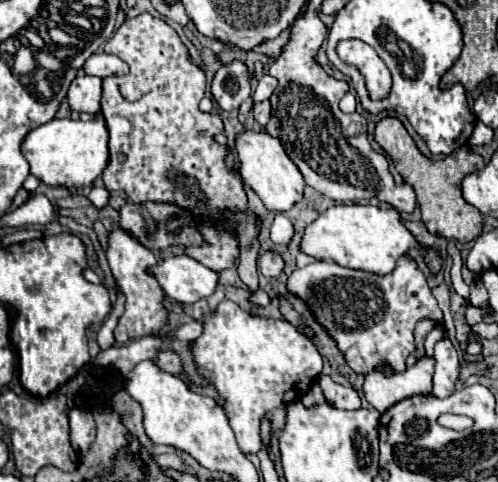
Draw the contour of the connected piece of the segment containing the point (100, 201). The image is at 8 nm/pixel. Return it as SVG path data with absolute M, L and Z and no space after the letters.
M91 187L89 201L91 201L97 209L101 209L101 207L105 207L107 201L109 201L109 191L107 191L105 187Z

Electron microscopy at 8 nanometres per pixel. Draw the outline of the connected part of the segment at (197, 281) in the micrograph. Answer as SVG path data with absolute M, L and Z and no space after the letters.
M173 255L159 261L149 273L157 279L165 295L179 303L195 303L209 297L217 285L217 273L187 255Z

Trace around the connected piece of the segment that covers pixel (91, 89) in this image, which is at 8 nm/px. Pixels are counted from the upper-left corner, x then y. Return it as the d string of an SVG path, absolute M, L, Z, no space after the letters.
M77 73L77 77L73 79L73 83L69 87L67 101L69 101L69 107L73 111L95 115L101 109L101 105L99 105L99 101L101 101L101 79L85 75L85 73Z

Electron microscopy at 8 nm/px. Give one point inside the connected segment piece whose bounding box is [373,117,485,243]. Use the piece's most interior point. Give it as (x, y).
(437, 184)

